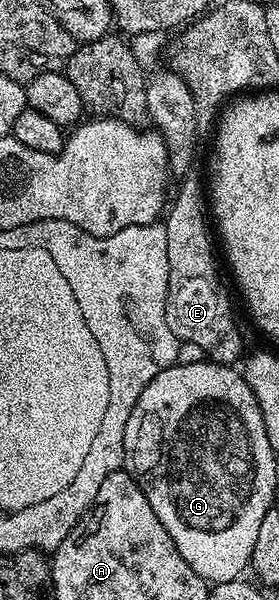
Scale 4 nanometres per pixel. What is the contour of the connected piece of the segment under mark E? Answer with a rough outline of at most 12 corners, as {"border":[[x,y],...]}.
{"border":[[178,183],[163,215],[167,325],[212,362],[246,347],[217,268],[207,187]]}

